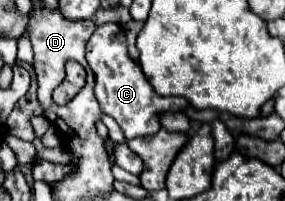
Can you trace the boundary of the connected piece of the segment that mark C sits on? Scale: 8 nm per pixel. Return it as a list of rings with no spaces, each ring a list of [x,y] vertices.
[[[102,24],[94,30],[90,42],[86,42],[86,60],[96,74],[96,100],[102,112],[118,122],[126,140],[156,134],[160,130],[162,112],[182,112],[190,106],[184,98],[162,98],[152,90],[140,66],[128,56],[126,36],[120,24]]]

